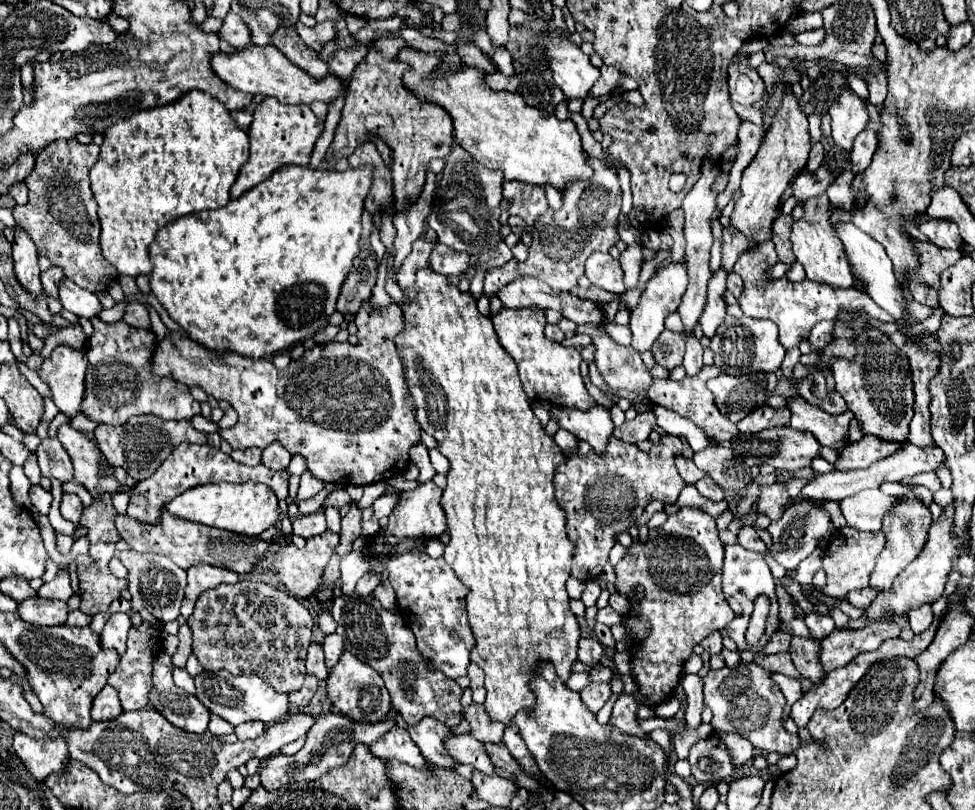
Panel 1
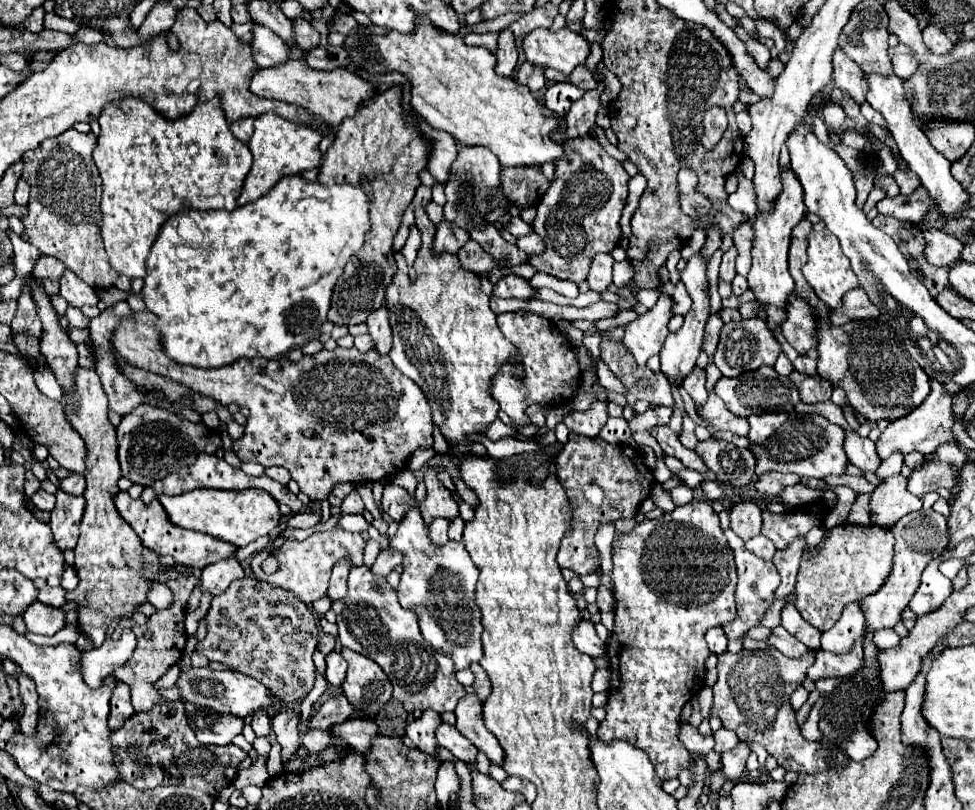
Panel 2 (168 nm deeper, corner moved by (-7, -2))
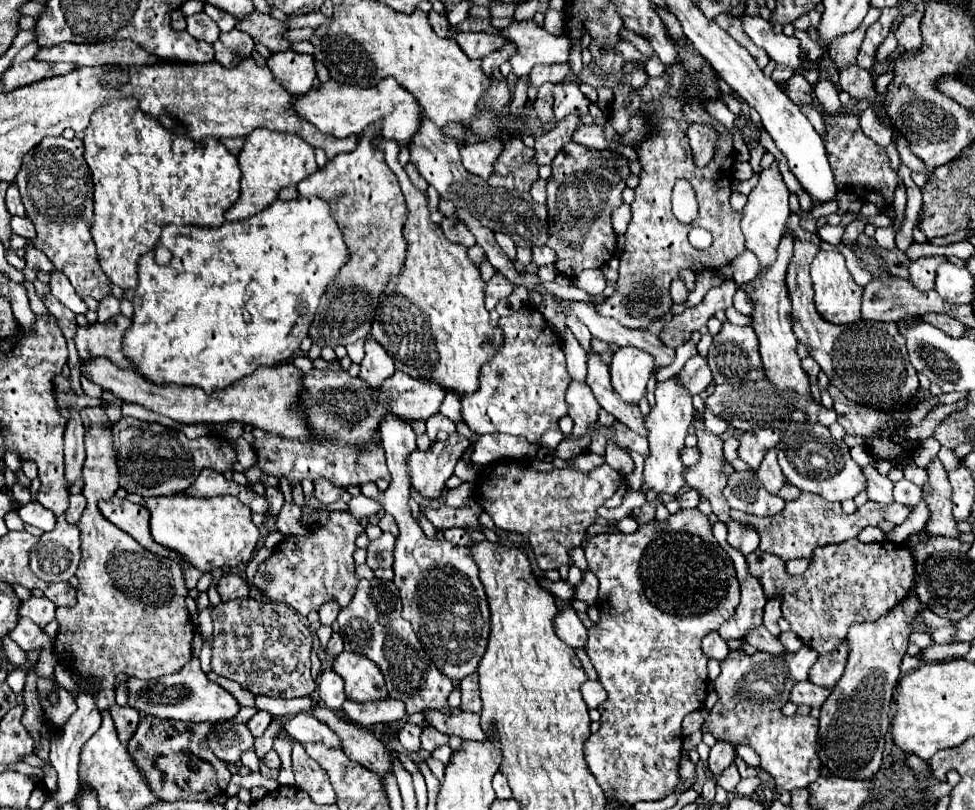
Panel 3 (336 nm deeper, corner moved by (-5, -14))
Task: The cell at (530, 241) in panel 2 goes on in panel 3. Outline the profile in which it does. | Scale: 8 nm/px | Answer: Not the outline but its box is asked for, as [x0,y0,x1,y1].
[531,245,557,265]

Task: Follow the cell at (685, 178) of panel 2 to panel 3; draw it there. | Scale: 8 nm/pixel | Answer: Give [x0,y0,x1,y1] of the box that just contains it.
[672,181,697,223]

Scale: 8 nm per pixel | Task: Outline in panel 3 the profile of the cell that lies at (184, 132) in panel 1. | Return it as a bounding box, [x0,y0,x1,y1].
[85,99,241,289]

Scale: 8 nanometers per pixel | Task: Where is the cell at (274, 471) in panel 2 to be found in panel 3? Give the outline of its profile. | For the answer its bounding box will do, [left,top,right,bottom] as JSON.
[265,487,285,519]

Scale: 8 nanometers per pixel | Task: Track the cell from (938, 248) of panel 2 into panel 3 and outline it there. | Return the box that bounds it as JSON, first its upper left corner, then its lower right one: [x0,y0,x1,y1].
[909,257,941,291]

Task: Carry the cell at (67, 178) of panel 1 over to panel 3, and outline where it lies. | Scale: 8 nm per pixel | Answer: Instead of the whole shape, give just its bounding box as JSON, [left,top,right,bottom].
[15,137,109,299]

